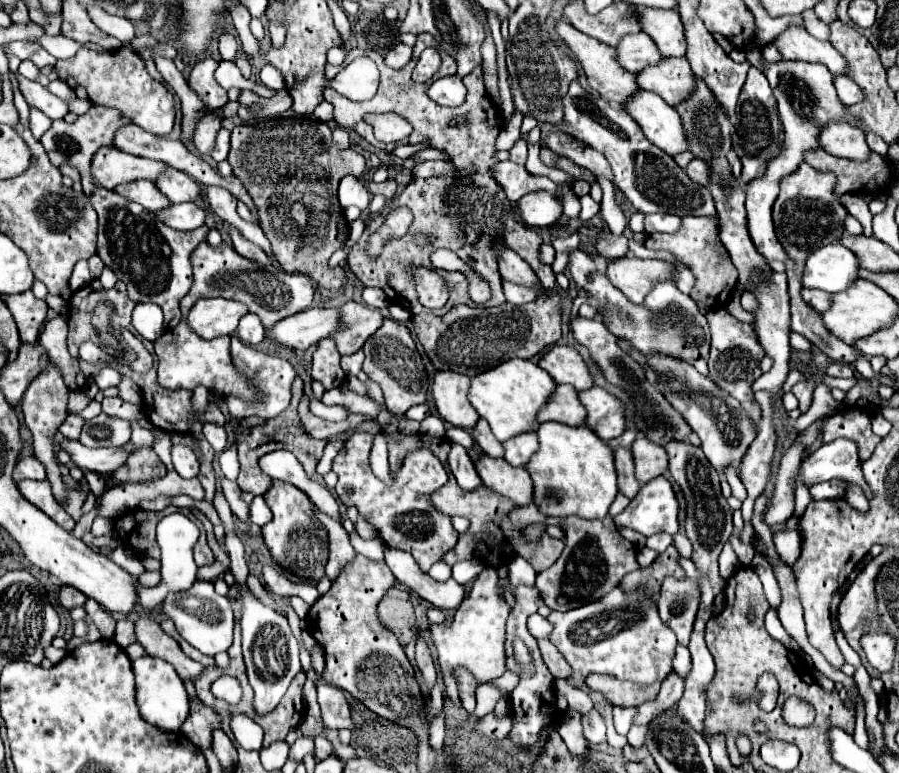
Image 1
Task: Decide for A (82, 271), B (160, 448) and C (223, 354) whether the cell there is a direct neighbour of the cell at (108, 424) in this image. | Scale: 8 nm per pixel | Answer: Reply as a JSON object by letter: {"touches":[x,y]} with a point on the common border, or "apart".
{"A":"apart","B":"apart","C":"apart"}

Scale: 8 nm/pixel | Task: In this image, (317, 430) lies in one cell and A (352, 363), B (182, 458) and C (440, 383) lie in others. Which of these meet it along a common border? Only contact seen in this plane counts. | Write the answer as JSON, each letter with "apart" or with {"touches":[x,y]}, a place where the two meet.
{"A":"apart","B":"apart","C":"apart"}

